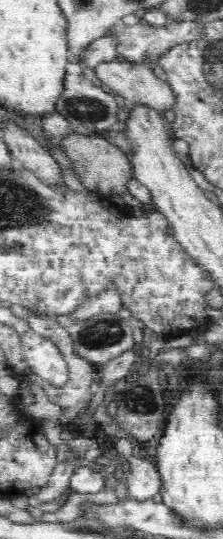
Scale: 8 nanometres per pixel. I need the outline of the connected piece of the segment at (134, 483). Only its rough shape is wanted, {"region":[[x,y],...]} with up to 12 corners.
{"region":[[128,460],[128,497],[158,499],[163,487],[156,464]]}

